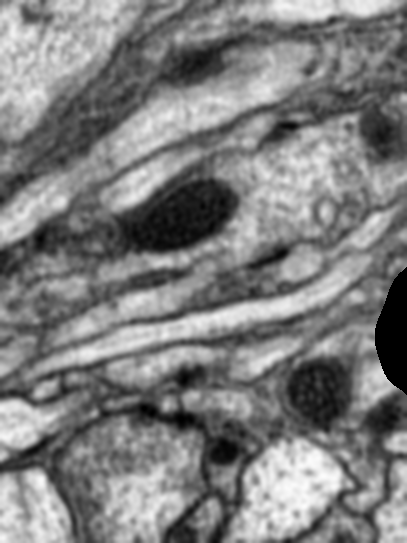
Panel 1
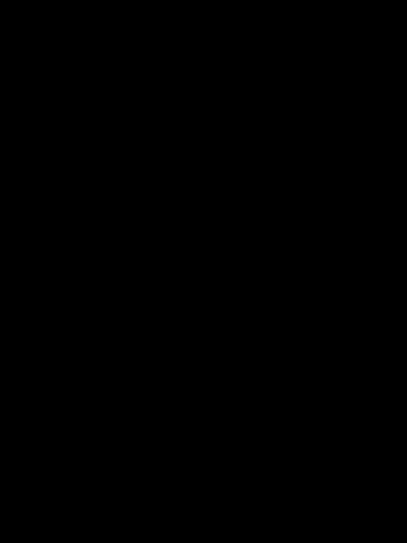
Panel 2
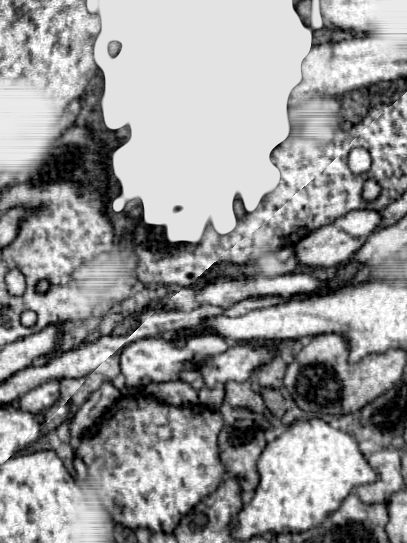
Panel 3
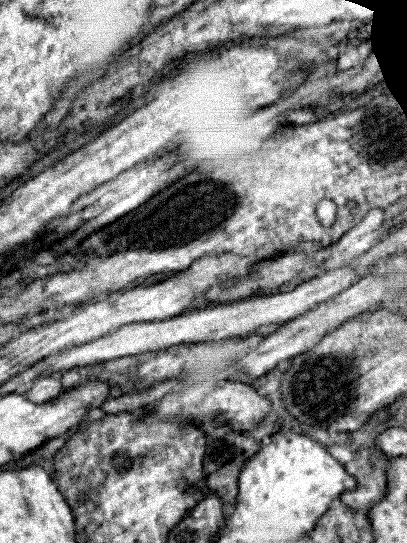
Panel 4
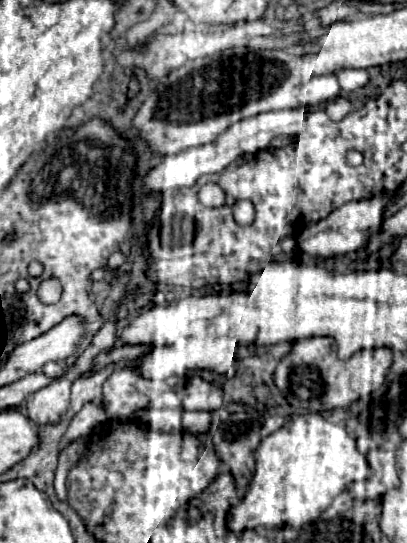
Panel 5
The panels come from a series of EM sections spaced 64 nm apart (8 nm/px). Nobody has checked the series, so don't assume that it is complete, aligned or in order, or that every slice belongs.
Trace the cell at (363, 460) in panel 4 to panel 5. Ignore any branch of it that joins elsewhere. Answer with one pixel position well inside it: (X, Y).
(384, 479)

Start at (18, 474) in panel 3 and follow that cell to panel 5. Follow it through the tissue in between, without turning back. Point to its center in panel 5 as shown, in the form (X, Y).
(10, 531)

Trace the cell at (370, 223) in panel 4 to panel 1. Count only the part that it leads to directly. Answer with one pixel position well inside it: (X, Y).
(367, 234)

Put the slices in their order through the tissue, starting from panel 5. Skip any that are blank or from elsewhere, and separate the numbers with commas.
5, 3, 1, 4

